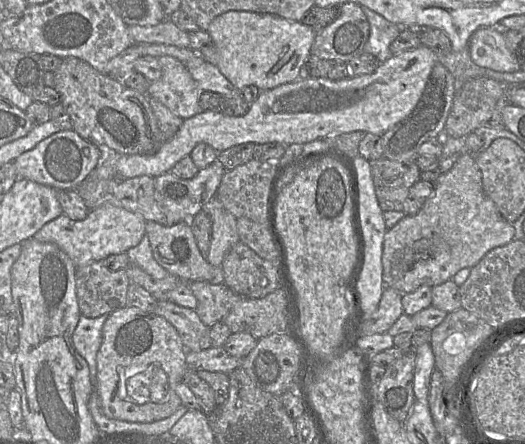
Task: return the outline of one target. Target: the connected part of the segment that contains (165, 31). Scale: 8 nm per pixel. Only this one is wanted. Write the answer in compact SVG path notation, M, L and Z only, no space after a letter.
M169 19L153 26L129 25L128 33L133 44L166 44L189 48L188 33Z

